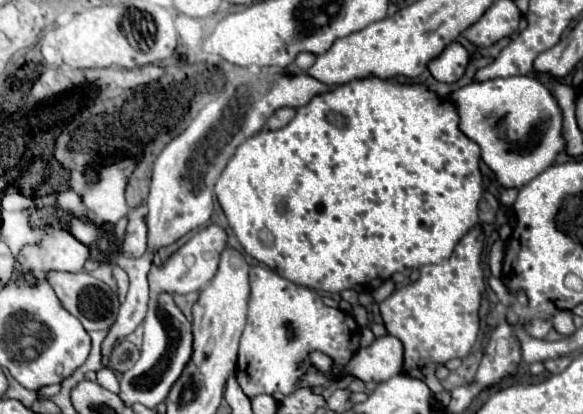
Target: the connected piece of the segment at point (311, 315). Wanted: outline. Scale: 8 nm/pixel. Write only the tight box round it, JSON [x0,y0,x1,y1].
[236,265,360,397]

